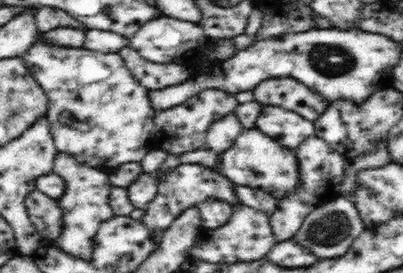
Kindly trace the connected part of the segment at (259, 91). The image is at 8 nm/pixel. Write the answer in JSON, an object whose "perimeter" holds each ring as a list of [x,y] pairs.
{"perimeter":[[[293,78],[264,80],[254,90],[254,100],[264,106],[286,108],[310,122],[318,120],[330,103],[320,93]]]}

